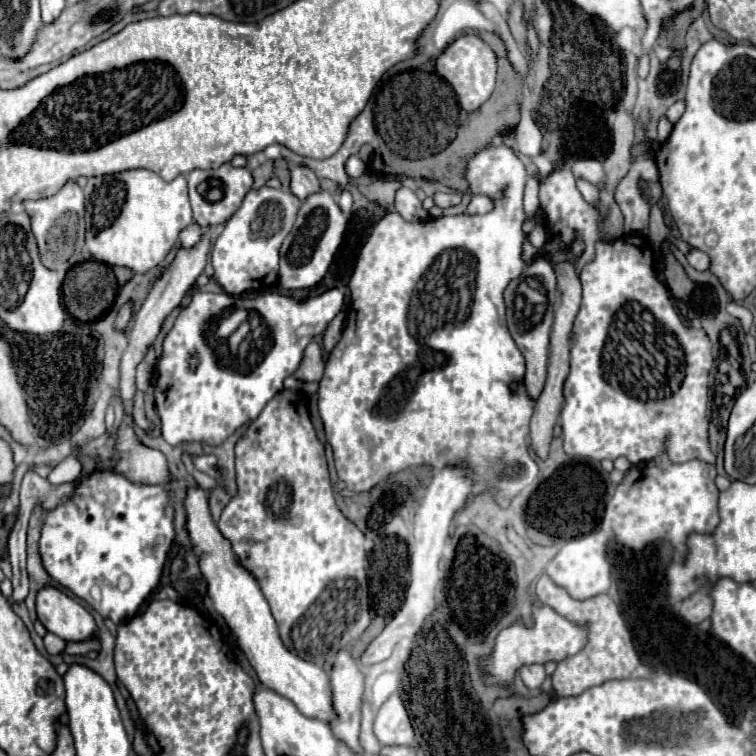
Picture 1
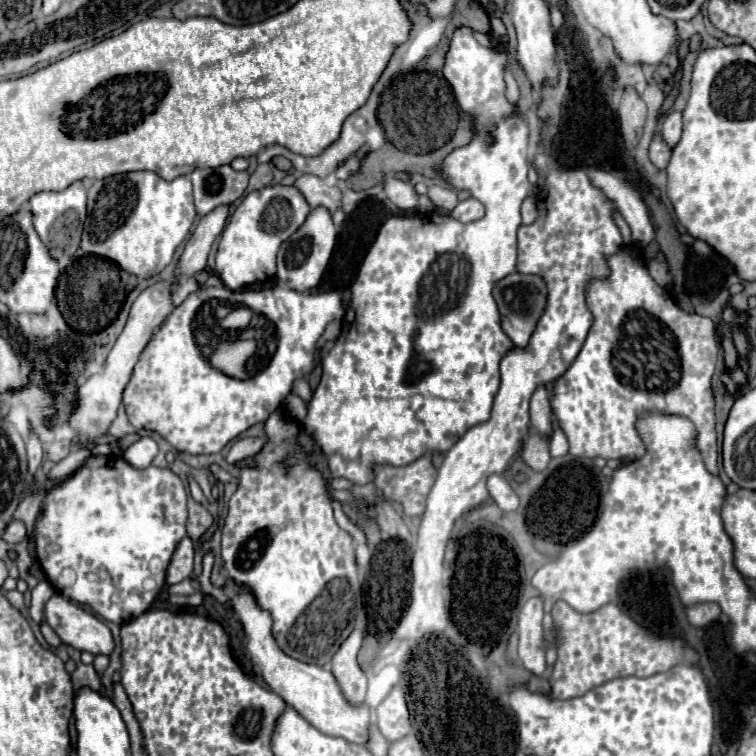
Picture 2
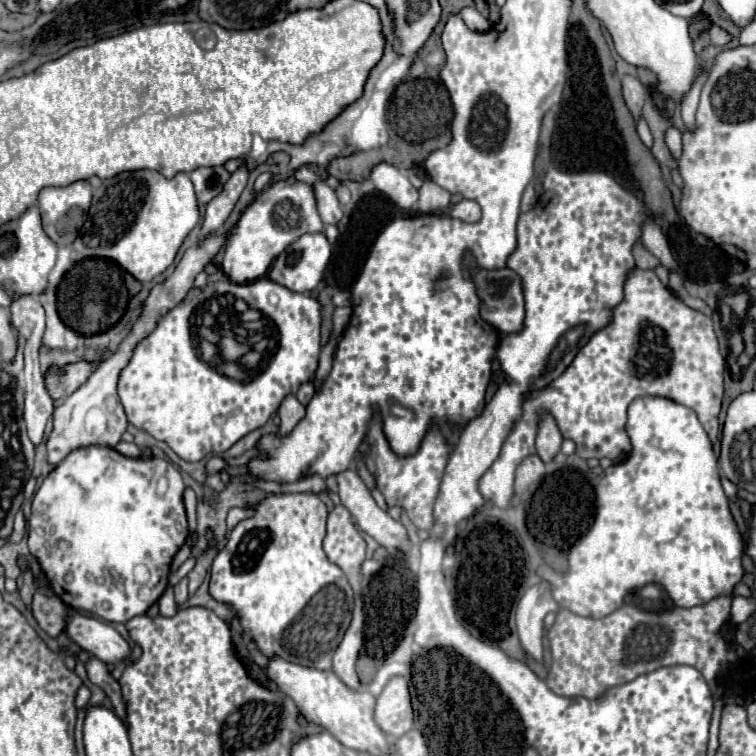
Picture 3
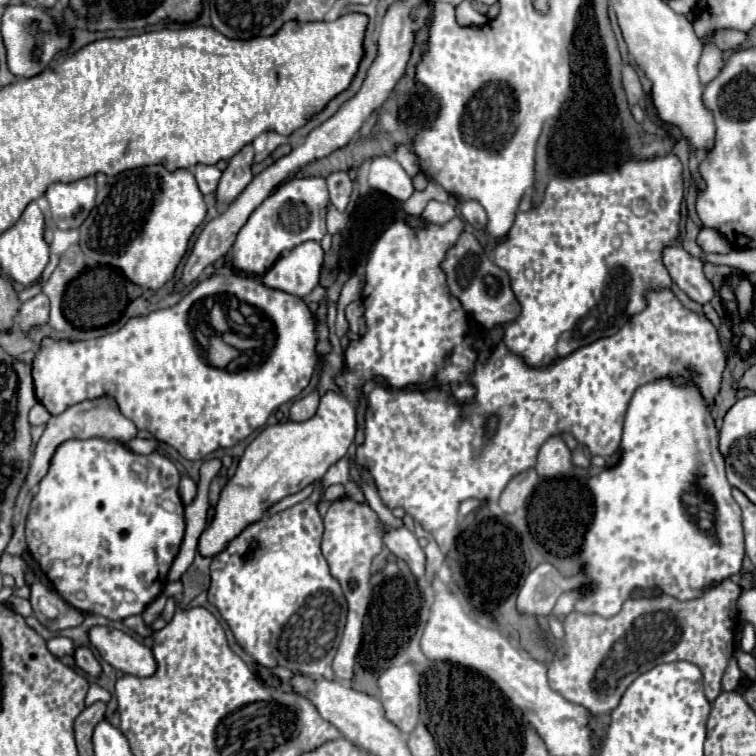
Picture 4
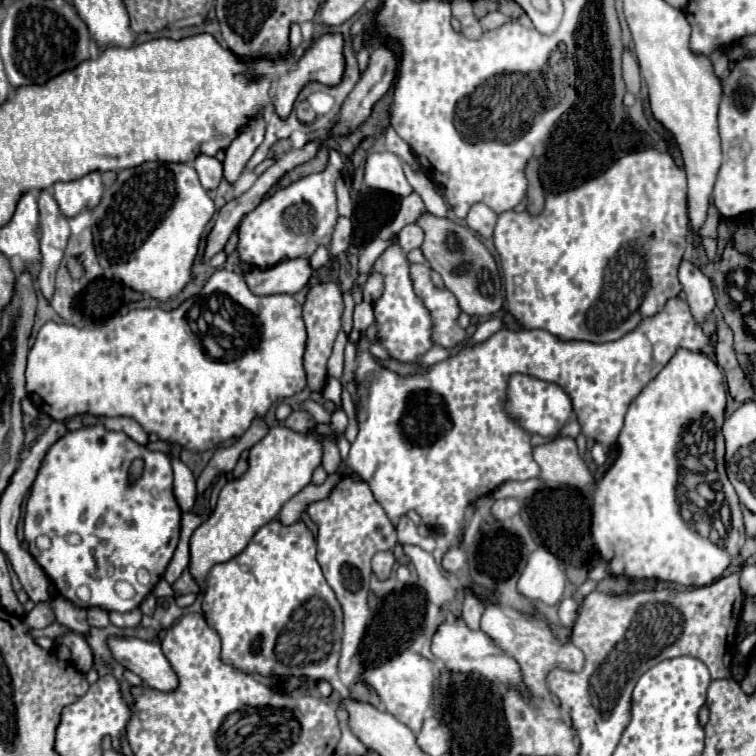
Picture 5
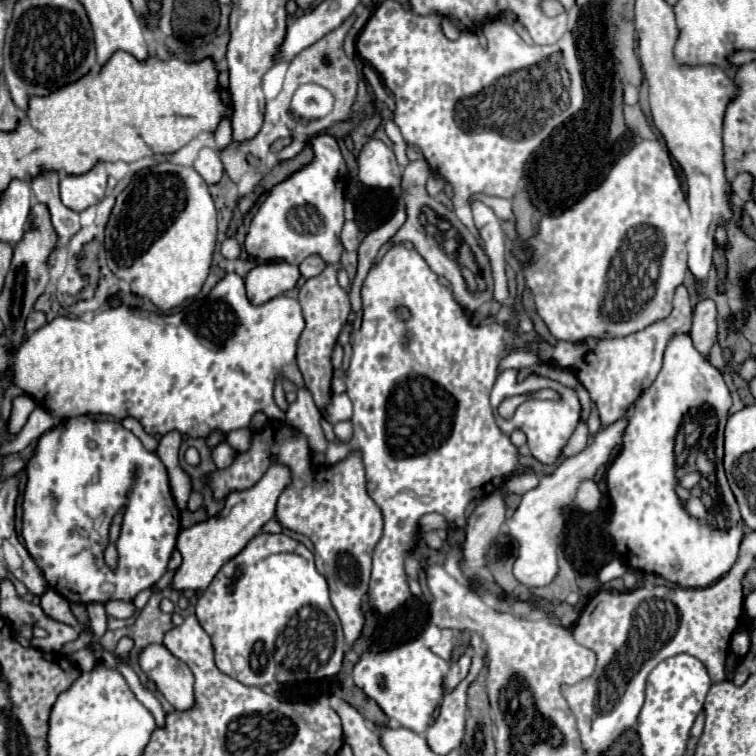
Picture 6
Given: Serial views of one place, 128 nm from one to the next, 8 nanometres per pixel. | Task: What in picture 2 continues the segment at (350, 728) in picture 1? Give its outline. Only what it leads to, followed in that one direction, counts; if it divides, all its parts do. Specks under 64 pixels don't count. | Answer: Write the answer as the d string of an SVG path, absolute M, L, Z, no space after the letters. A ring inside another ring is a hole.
M358 626L340 646L340 650L332 656L332 674L338 680L342 694L346 696L346 700L352 706L360 706L364 704L364 696L366 696L366 674L362 672L362 668L356 662L356 654L358 648L362 644L362 628Z

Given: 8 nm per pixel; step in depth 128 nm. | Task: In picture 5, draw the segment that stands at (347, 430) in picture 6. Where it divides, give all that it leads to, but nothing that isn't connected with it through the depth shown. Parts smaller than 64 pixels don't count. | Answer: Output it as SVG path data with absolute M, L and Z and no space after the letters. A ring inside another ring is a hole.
M334 412L330 416L330 424L316 424L306 434L278 424L250 448L248 470L220 490L216 510L200 528L194 530L190 538L190 572L200 586L204 586L204 578L214 564L226 562L240 554L254 532L274 520L280 514L282 504L310 484L312 472L322 464L324 444L320 436L336 442L336 438L344 434L348 426L348 416L344 412Z

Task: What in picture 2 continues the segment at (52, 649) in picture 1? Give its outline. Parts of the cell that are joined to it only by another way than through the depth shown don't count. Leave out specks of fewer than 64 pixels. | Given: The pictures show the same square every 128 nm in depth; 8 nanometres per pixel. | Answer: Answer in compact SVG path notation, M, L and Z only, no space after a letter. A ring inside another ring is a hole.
M42 622L40 624L40 630L42 630L42 636L44 636L44 640L52 646L52 648L58 648L60 644L62 644L62 640L56 636L56 632L46 624L46 622Z

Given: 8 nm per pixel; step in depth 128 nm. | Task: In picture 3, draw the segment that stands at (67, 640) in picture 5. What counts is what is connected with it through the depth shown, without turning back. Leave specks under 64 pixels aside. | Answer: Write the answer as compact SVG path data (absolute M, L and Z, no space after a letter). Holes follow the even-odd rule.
M90 658L90 660L86 662L86 670L88 670L88 678L90 678L96 686L100 686L100 688L106 692L106 696L110 698L116 716L128 726L126 704L124 704L124 698L122 698L122 690L120 690L120 684L118 684L118 682L112 678L112 674L108 672L108 666L106 666L102 660L98 660L98 658Z

